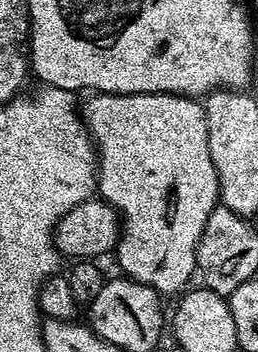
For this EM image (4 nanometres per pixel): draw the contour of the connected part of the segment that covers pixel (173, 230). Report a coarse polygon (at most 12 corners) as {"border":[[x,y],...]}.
{"border":[[83,103],[120,274],[176,296],[219,206],[205,108]]}

